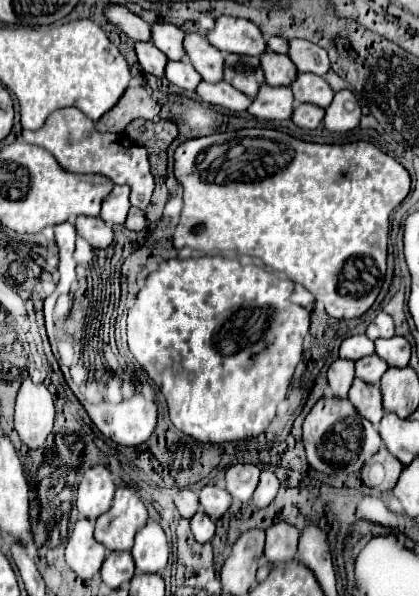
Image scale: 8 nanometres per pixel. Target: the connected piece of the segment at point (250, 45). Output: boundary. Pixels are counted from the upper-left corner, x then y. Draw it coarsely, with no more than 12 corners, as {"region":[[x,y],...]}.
{"region":[[219,17],[207,41],[223,53],[259,57],[267,41],[239,17]]}

